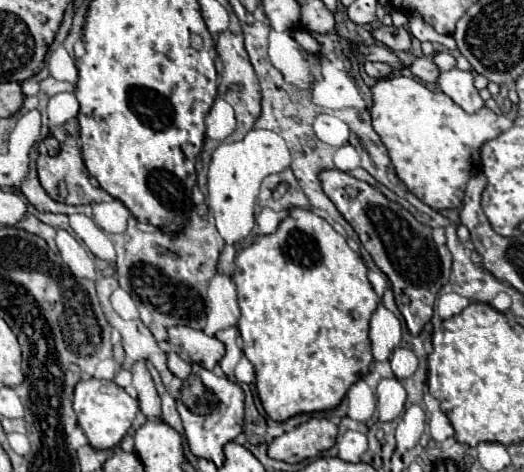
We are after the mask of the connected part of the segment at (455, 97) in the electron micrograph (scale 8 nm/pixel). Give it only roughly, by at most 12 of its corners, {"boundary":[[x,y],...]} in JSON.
{"boundary":[[441,72],[437,86],[465,112],[485,106],[473,74]]}

